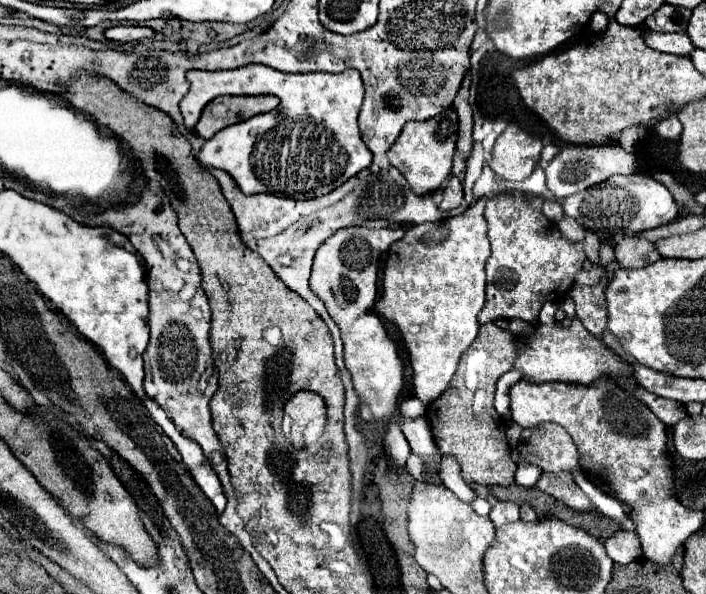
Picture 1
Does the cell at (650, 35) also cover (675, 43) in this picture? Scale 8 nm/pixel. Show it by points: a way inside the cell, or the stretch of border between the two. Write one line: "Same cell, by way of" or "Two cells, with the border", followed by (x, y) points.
Same cell, by way of (664, 47)

